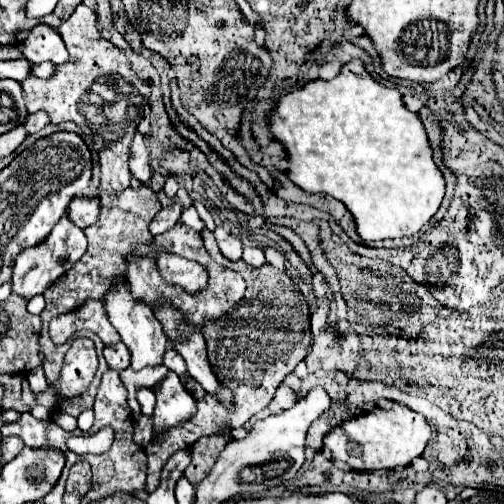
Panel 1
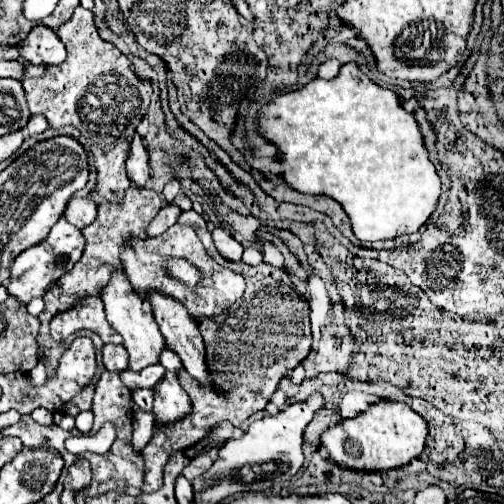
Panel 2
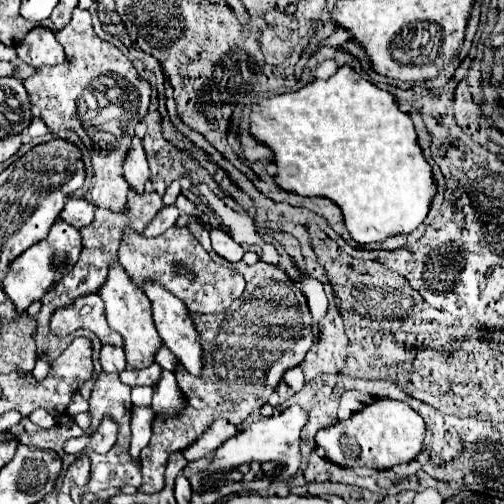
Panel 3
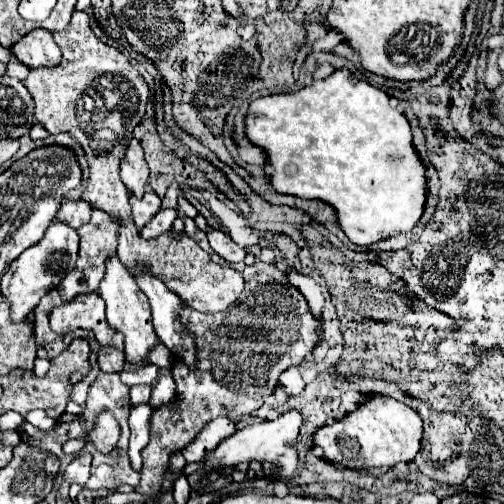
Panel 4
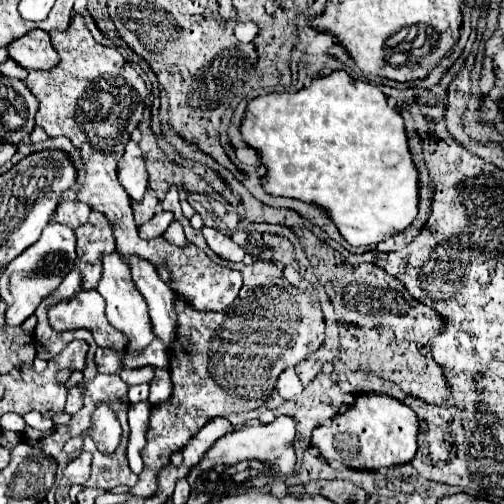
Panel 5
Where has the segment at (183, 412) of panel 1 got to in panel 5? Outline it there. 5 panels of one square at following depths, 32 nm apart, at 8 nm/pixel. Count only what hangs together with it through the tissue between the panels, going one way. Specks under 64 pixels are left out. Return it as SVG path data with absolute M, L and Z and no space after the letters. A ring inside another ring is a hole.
M156 368L154 378L150 382L150 404L158 404L160 400L166 400L173 392L173 384L167 368Z

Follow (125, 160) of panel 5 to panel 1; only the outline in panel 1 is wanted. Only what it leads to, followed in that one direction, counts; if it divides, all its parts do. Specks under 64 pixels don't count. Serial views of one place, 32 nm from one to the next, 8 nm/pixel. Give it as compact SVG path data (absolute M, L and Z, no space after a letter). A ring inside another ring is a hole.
M136 132L134 140L132 140L132 150L130 150L130 160L128 160L128 166L130 166L130 174L132 178L140 180L142 184L146 184L152 176L152 168L150 168L150 152L144 144L144 136Z

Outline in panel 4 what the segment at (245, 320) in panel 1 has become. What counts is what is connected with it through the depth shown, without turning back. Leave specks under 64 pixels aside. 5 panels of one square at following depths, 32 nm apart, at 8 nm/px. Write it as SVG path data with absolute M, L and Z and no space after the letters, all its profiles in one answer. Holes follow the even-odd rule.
M172 184L172 186L170 186L170 188L168 188L168 192L166 192L166 196L164 196L164 198L162 199L161 208L162 209L174 208L177 210L178 217L180 217L184 220L185 232L188 234L189 237L194 239L203 250L207 250L211 254L211 260L214 263L222 264L222 266L232 266L232 268L236 268L236 270L240 270L240 272L242 272L242 274L244 274L244 290L242 290L242 294L240 294L240 298L238 298L238 300L236 300L236 304L232 304L232 308L228 308L228 310L226 310L226 312L220 312L220 314L210 314L210 312L196 312L196 310L192 310L192 308L188 308L188 306L186 306L186 304L182 304L182 308L180 308L180 322L182 322L182 326L186 326L186 330L190 330L190 332L192 332L192 334L194 334L194 338L196 338L196 350L198 350L198 352L196 352L196 372L192 372L192 370L188 370L188 366L186 366L186 364L184 364L184 360L182 360L182 358L178 358L178 356L174 356L174 362L172 362L172 376L174 376L174 382L176 382L176 400L174 400L174 404L170 404L170 406L162 406L162 408L156 408L156 410L154 410L154 412L152 412L152 418L150 418L150 442L148 442L148 446L146 446L146 448L144 448L144 450L142 450L143 466L140 471L140 484L138 484L138 486L136 486L136 488L134 488L134 492L138 492L138 494L144 494L144 496L156 496L156 494L158 494L158 492L160 492L160 484L162 484L162 474L164 474L164 470L166 470L166 468L168 468L168 460L170 460L170 458L168 458L168 456L170 456L170 454L174 454L174 452L178 452L178 450L184 450L184 448L186 448L186 446L188 446L188 444L190 444L190 442L192 442L192 440L194 440L194 438L196 438L196 436L198 436L198 432L200 432L200 430L202 430L202 428L204 428L204 426L206 426L206 424L208 424L208 422L210 422L210 420L214 420L214 418L218 418L218 416L226 416L226 418L230 418L230 420L238 420L238 418L244 418L244 416L248 416L248 414L252 414L252 412L254 412L254 410L256 410L256 408L260 408L260 406L262 406L262 404L264 404L264 402L266 402L266 398L268 398L268 396L270 396L270 394L272 394L272 392L274 392L274 388L276 388L276 384L278 384L278 376L280 376L280 374L282 374L282 372L284 372L284 370L286 370L286 368L290 368L290 366L298 366L298 364L300 364L300 362L302 362L302 360L304 360L304 358L306 358L306 354L310 354L310 352L312 352L312 350L314 350L314 348L316 348L316 346L318 346L318 344L320 344L320 340L322 340L322 336L324 336L324 330L322 330L322 322L320 322L320 318L318 318L318 316L314 316L314 314L312 314L312 310L310 310L310 306L308 306L308 300L306 300L306 298L304 298L304 296L302 296L302 292L300 292L300 290L298 290L298 288L294 288L294 286L292 286L292 284L290 284L290 282L288 282L288 278L286 278L286 274L284 274L284 272L280 272L280 270L278 270L278 268L276 268L276 264L266 264L266 262L262 262L262 260L256 260L256 262L254 262L254 264L252 264L252 266L246 266L246 264L228 264L228 262L226 262L226 260L222 260L222 258L220 256L218 256L216 253L214 253L210 250L210 246L208 244L206 244L206 245L204 244L204 243L209 243L207 236L206 236L206 233L203 230L200 230L196 227L193 219L181 216L179 214L178 204L177 204L179 195L180 195L180 186L178 186L178 184Z

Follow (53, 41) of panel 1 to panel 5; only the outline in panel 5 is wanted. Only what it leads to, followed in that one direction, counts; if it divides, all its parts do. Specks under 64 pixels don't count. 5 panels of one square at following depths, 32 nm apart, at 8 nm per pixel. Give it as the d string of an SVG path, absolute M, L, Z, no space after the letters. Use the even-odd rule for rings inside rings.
M32 30L6 46L8 56L26 70L50 70L56 66L56 52L44 30Z

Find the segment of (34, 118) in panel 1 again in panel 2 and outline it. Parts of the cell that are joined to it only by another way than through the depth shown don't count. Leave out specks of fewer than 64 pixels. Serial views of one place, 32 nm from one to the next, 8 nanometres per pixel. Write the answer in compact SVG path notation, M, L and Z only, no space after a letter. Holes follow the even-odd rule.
M32 116L32 120L28 122L28 134L30 136L38 136L38 134L42 134L44 130L48 128L48 122L44 120L44 116Z

